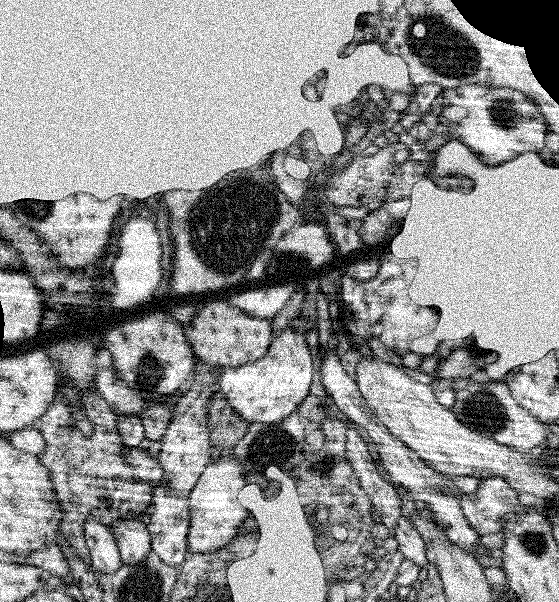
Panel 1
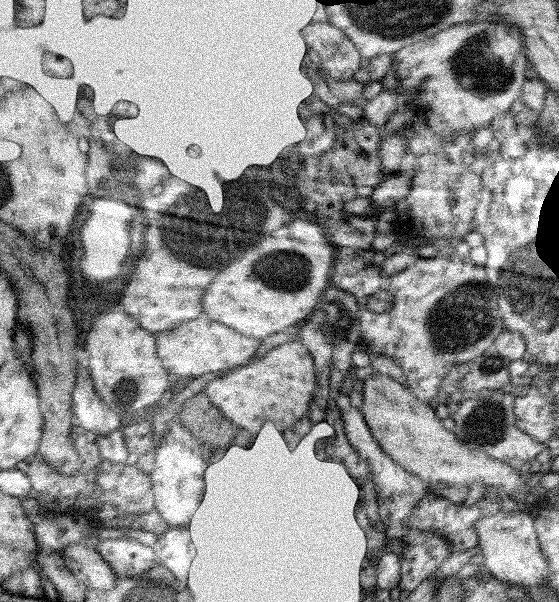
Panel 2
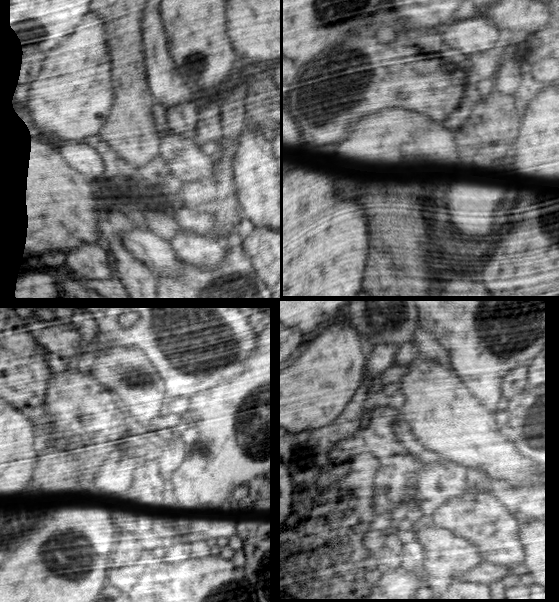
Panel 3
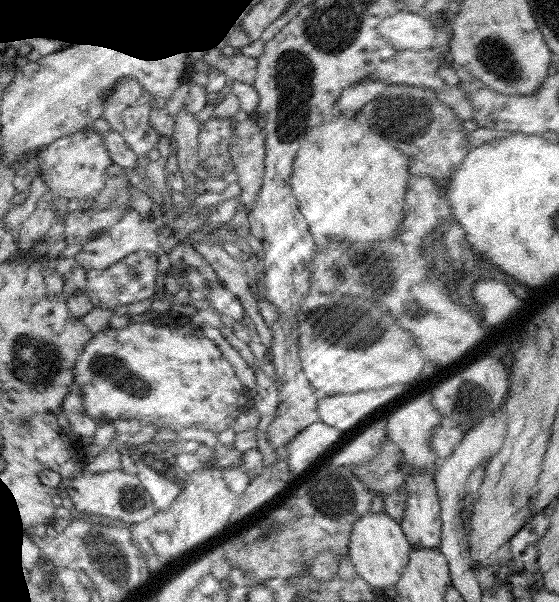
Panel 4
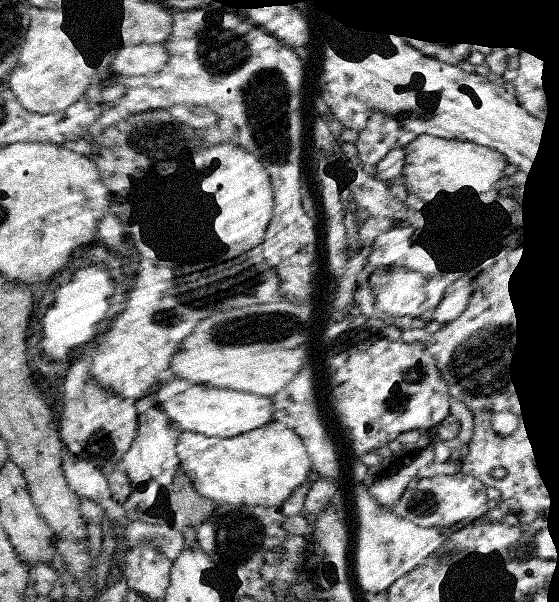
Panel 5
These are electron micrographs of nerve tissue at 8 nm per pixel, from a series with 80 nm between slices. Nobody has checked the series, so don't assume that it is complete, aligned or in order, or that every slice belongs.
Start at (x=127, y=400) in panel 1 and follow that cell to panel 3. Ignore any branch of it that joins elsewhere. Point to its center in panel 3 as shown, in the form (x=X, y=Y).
(x=168, y=86)

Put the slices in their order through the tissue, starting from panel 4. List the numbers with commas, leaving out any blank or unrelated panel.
4, 5, 1, 2, 3

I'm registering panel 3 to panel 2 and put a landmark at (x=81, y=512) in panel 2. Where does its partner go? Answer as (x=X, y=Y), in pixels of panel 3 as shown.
(x=158, y=205)

